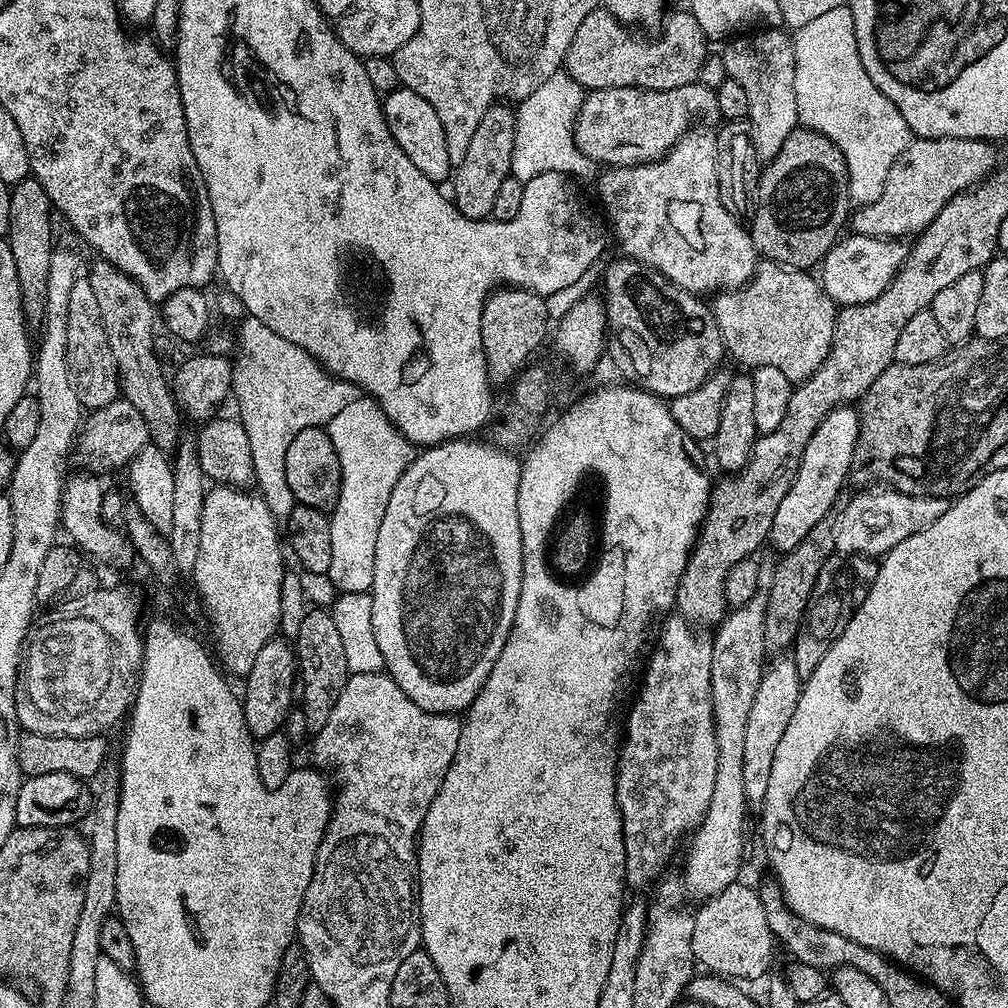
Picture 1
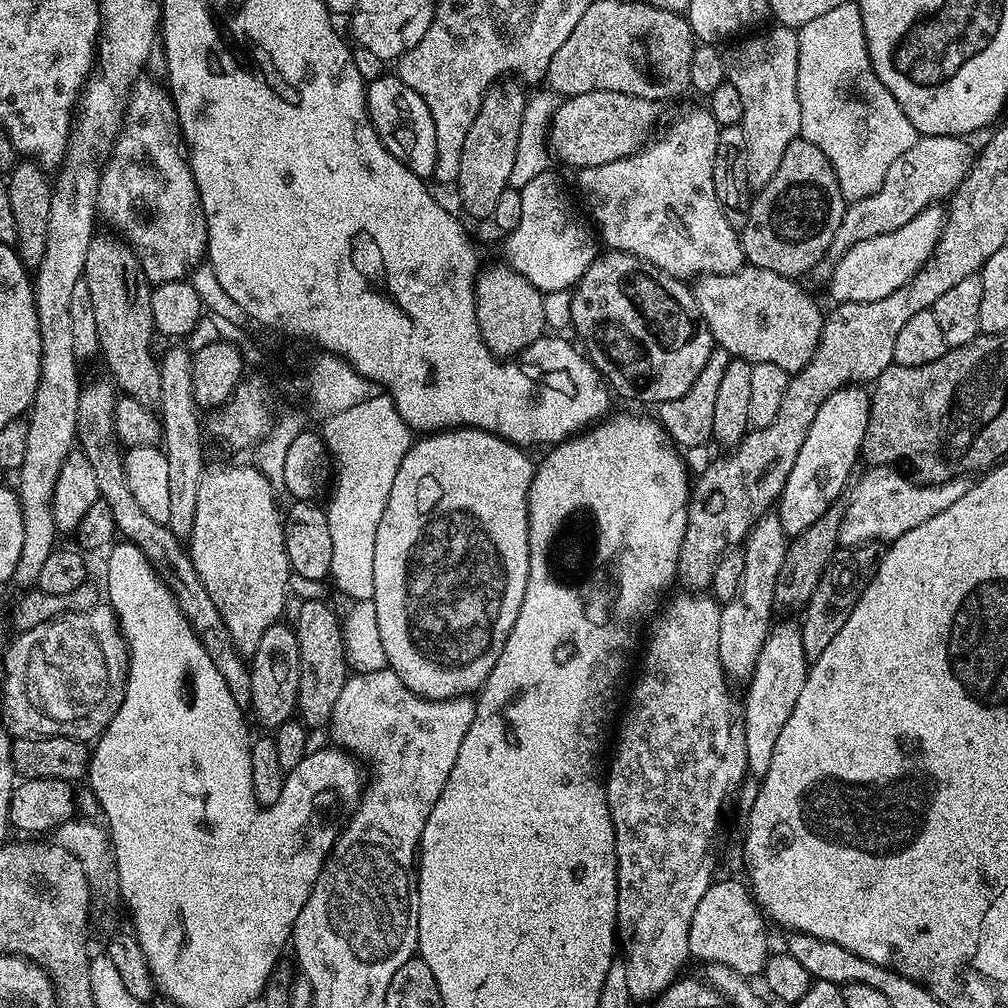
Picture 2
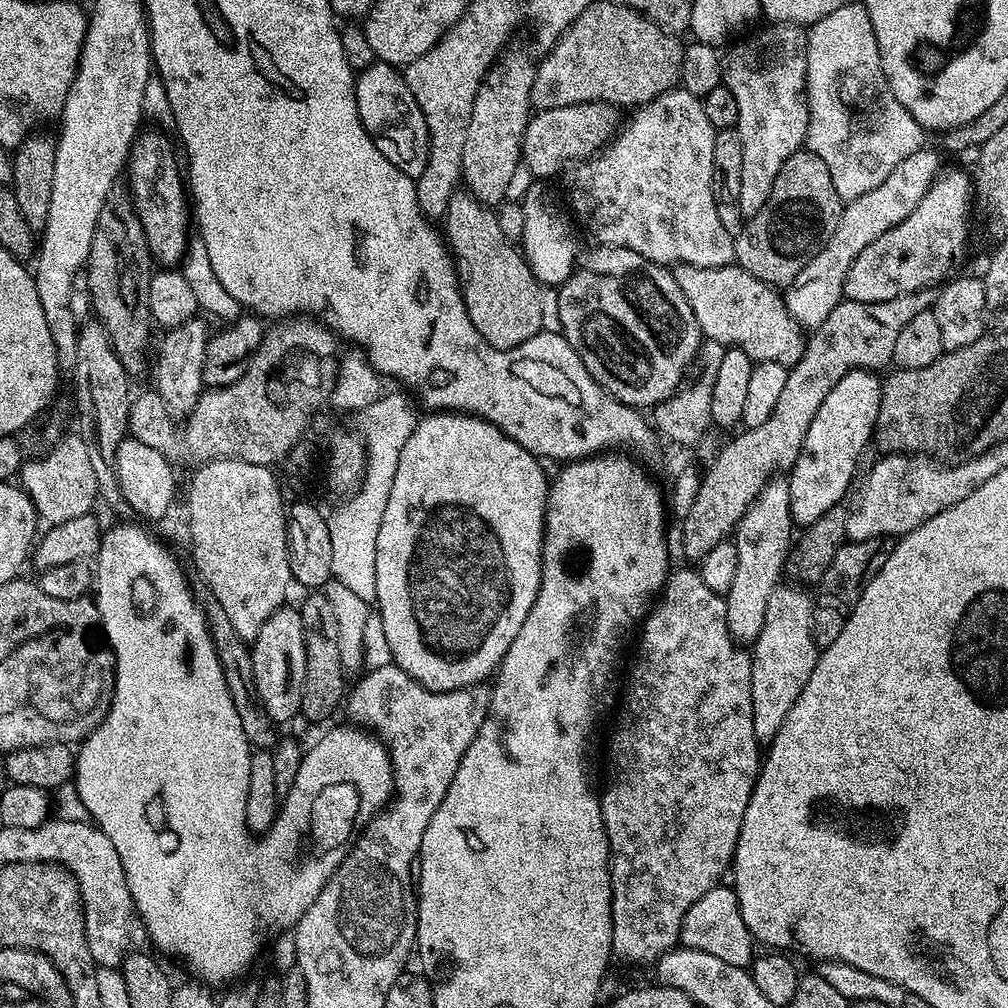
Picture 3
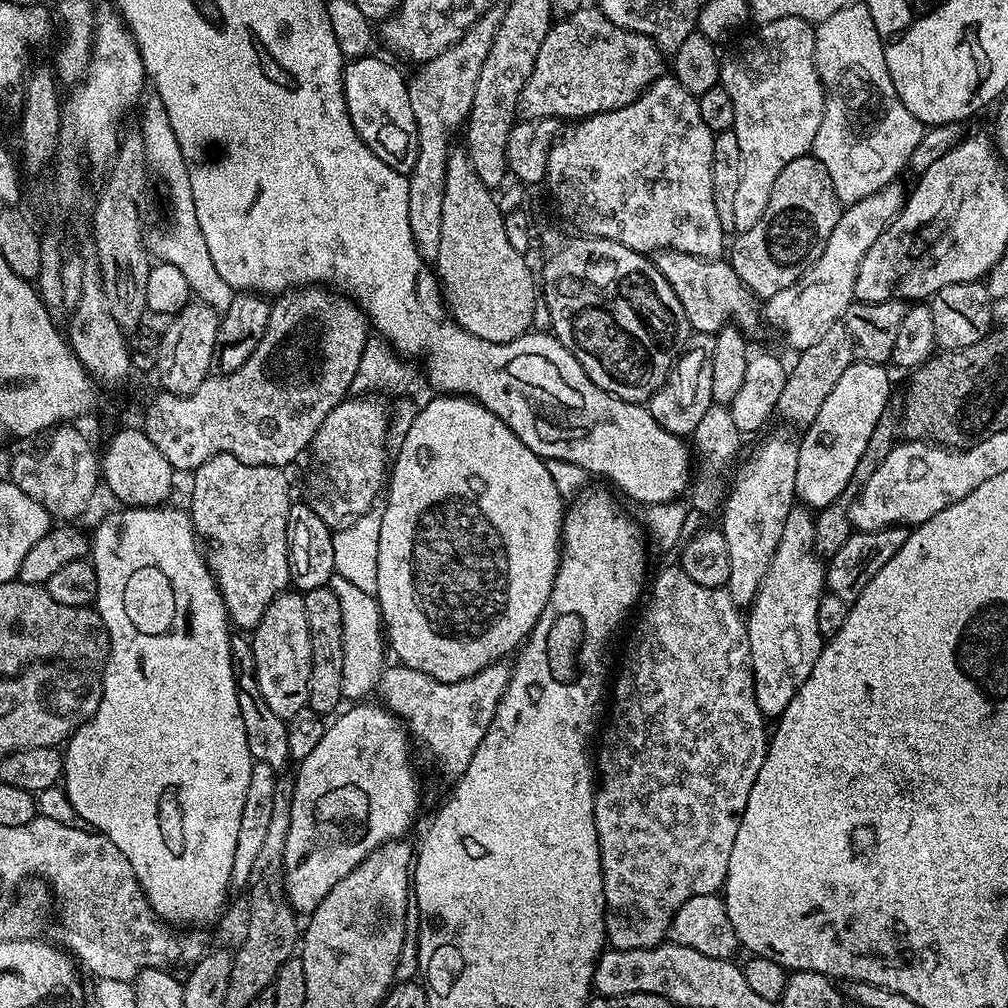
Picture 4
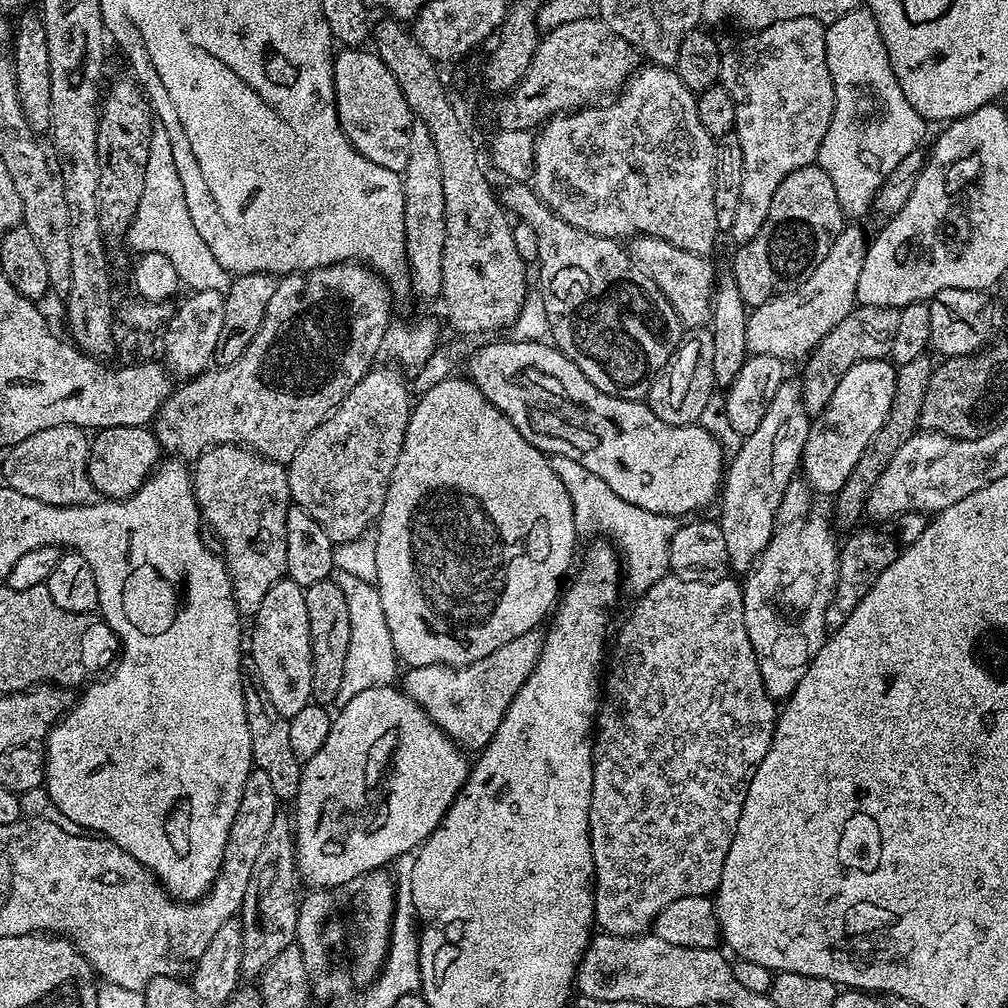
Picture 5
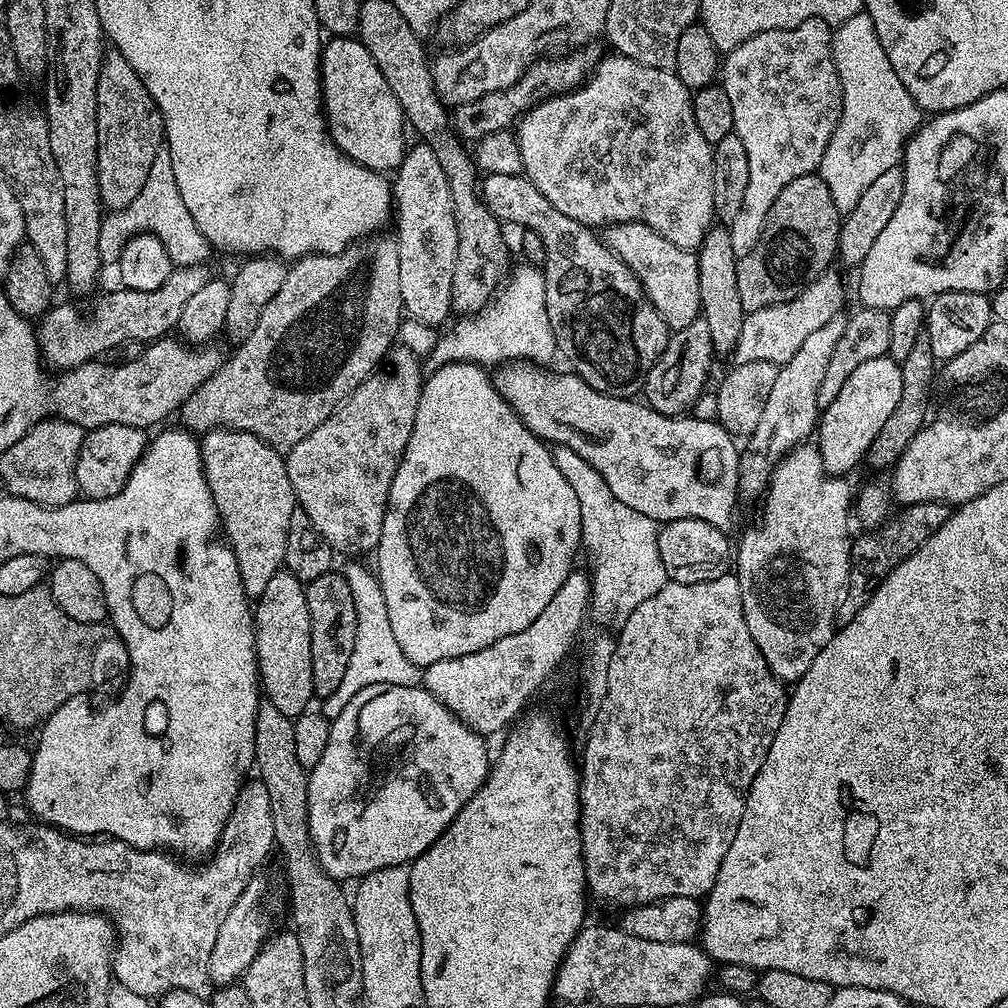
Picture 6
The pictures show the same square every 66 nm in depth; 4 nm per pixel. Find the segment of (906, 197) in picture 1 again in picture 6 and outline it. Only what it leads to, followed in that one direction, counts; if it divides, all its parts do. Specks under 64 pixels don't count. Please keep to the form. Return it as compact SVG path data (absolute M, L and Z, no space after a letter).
M835 270L822 273L817 280L806 286L798 298L790 302L782 302L774 306L766 306L762 310L747 313L742 322L742 334L738 334L738 346L730 354L733 365L746 362L770 362L782 365L790 362L794 354L798 354L798 346L810 338L826 322L835 316L841 315L844 304L844 284Z

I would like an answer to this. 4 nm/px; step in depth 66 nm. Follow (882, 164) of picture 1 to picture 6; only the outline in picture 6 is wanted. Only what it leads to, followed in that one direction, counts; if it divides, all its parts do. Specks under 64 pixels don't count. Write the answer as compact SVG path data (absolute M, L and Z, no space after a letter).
M862 10L854 18L835 25L832 53L842 82L842 114L818 174L826 182L836 209L847 214L883 172L903 161L904 147L922 123L922 110L910 98L910 90L902 86L902 78L894 74L894 66L890 66L890 58L886 58L886 50L878 42L878 30L867 12Z

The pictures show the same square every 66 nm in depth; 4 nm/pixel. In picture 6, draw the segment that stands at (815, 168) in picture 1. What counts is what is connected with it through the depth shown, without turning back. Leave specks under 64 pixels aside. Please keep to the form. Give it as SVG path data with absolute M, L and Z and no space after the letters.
M819 174L794 178L794 182L790 182L790 186L786 186L778 198L774 198L774 206L770 206L770 214L754 250L739 257L736 266L738 298L742 298L745 313L790 302L798 298L798 294L802 294L808 284L814 283L822 273L829 271L831 264L828 263L835 261L838 256L841 223L842 214L834 206L834 198L830 198L830 190L826 190L826 182Z

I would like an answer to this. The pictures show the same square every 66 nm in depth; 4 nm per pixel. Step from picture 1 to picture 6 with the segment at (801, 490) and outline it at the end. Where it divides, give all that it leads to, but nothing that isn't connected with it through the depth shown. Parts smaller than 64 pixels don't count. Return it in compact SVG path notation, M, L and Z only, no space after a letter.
M879 356L870 358L870 362L862 362L846 382L842 382L842 390L838 390L838 398L834 402L824 404L818 417L818 431L814 436L814 443L820 449L820 457L824 463L825 472L833 476L844 476L855 466L856 463L863 461L870 450L870 442L878 438L878 430L890 418L894 411L894 406L898 406L898 397L902 394L902 370L899 363L891 356Z

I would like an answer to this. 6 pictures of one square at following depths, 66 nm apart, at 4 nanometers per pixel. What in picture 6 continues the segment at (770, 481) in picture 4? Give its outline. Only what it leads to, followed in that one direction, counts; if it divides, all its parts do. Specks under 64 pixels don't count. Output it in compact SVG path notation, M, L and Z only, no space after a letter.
M843 315L835 316L826 322L826 326L810 334L802 346L798 346L798 354L794 354L790 362L777 367L774 387L770 389L766 407L762 409L762 419L758 421L754 434L747 437L745 444L748 445L743 445L740 454L740 496L743 499L763 497L777 464L817 431L818 417L822 411L822 374L826 374L830 354L834 354L834 346L838 346L838 338L842 338L847 325L848 321Z

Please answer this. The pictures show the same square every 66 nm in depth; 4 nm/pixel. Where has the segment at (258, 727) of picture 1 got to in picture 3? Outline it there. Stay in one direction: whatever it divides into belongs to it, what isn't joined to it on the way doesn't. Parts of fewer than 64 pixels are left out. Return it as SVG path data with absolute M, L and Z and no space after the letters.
M285 606L270 614L258 638L251 641L250 647L254 662L254 682L258 686L258 698L266 714L280 726L287 720L297 719L306 682L306 642L299 607Z

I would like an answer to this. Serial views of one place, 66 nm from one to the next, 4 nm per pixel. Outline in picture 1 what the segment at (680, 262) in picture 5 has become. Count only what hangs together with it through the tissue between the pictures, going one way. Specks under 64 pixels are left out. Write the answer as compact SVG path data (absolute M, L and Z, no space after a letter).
M764 262L742 288L725 290L711 297L710 307L714 322L718 322L718 334L722 334L725 353L733 356L748 370L758 366L775 366L793 382L808 380L822 366L834 338L838 306L824 292L824 285L811 271L787 268L785 264Z

